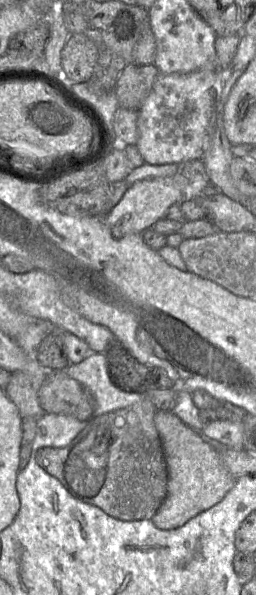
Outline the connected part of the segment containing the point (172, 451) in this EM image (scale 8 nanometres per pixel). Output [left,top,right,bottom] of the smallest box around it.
[151,410,236,530]

